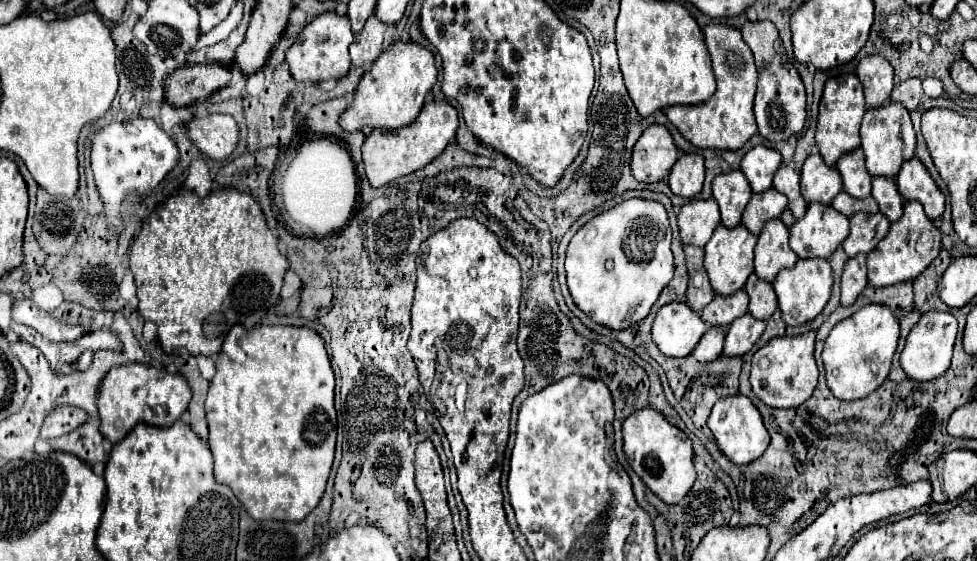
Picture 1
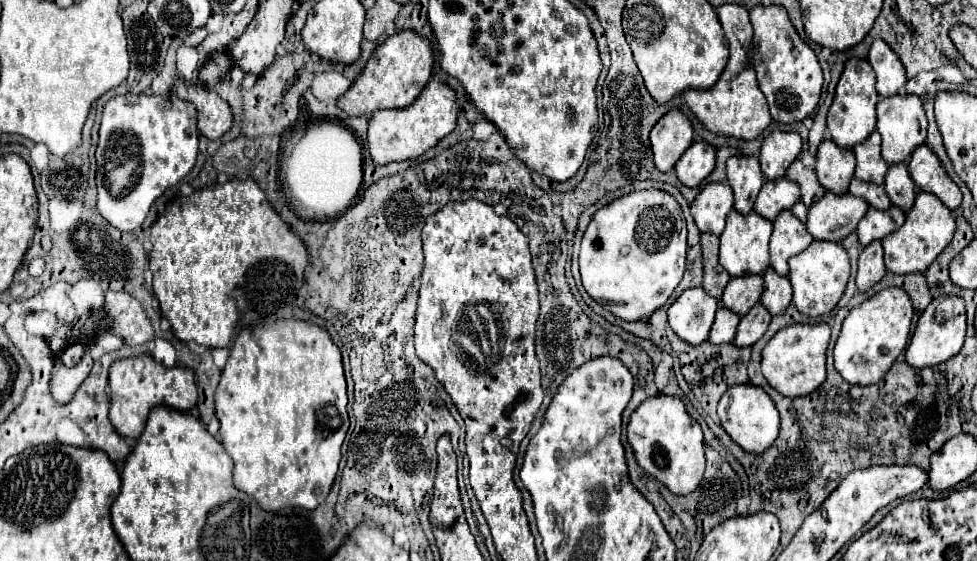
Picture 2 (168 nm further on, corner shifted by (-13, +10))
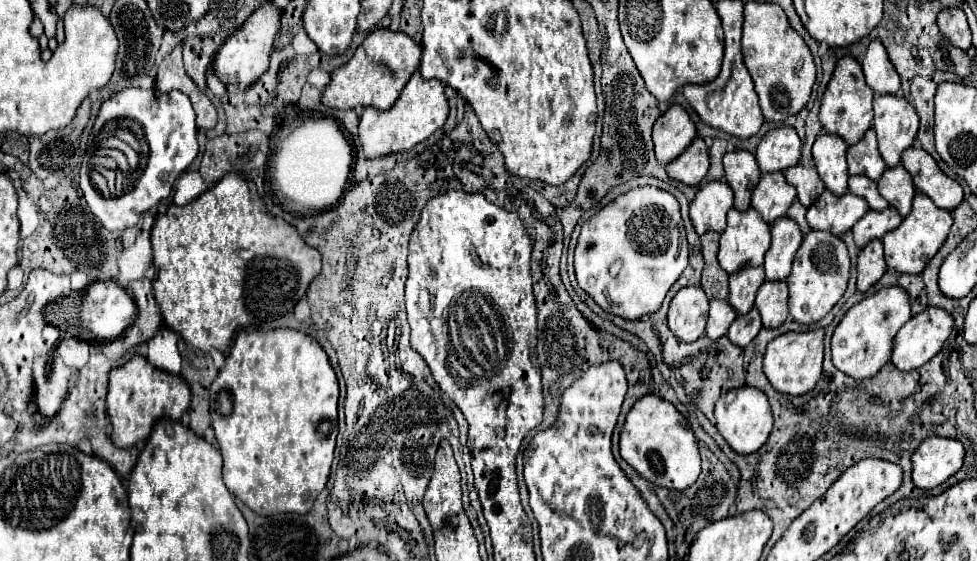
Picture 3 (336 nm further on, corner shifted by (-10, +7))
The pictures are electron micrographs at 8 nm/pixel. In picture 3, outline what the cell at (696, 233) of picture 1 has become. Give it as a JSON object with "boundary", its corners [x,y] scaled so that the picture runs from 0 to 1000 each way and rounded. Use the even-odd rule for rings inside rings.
{"boundary":[[[743,323],[723,326],[706,362],[706,390],[714,419],[723,412],[739,415],[743,405],[743,380],[751,365],[749,337]]]}

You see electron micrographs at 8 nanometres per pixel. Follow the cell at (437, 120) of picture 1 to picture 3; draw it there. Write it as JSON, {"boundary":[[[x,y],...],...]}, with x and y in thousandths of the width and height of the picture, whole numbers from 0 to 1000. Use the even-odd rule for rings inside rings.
{"boundary":[[[426,127],[411,159],[407,180],[399,194],[389,198],[383,191],[373,191],[373,201],[368,205],[366,219],[366,244],[373,276],[381,283],[381,280],[393,280],[401,269],[422,266],[430,251],[438,248],[446,230],[450,230],[456,219],[456,209],[459,209],[459,180],[454,169],[454,152],[448,141],[434,141]]]}

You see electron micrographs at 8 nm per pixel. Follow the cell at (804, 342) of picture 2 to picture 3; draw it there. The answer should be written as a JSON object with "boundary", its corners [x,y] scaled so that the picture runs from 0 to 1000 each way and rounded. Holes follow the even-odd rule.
{"boundary":[[[833,586],[827,594],[802,594],[786,611],[782,629],[782,665],[790,690],[805,704],[823,704],[833,693],[841,668],[841,633],[843,633],[843,586]]]}

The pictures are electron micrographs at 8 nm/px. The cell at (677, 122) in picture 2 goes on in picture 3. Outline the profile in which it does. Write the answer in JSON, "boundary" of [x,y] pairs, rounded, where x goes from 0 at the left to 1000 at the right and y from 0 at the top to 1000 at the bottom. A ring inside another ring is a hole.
{"boundary":[[[686,187],[680,205],[669,219],[669,262],[671,283],[678,294],[684,294],[692,283],[712,244],[712,226],[698,187]]]}

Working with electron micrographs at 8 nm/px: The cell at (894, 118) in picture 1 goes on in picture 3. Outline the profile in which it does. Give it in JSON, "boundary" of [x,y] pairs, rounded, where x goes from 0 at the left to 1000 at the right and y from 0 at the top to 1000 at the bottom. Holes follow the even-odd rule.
{"boundary":[[[895,173],[895,234],[899,241],[899,269],[909,298],[921,291],[923,269],[936,255],[940,226],[940,205],[925,173]]]}

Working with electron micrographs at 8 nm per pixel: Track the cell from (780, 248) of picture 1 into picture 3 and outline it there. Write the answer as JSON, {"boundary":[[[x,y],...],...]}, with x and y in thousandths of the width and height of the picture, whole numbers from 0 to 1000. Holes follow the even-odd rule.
{"boundary":[[[798,387],[790,398],[790,437],[784,447],[784,497],[802,501],[809,490],[813,455],[821,433],[819,405],[809,387]]]}

